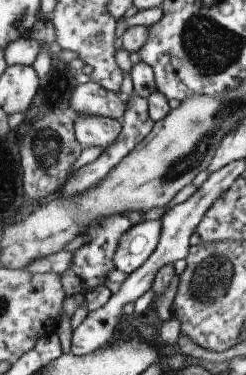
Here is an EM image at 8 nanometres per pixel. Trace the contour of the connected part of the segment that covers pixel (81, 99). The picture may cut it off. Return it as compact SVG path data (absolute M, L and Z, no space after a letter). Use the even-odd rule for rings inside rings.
M92 80L74 88L70 107L76 116L84 113L123 120L127 113L127 101L123 101L117 92L108 90Z

